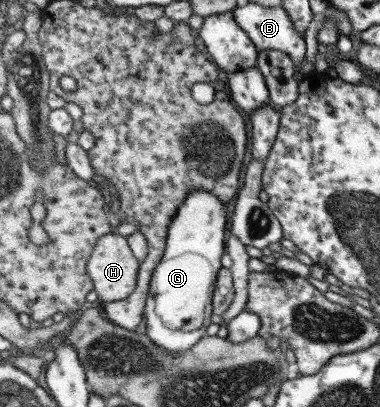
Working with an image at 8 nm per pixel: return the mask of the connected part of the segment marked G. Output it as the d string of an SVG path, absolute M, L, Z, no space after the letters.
M190 190L183 204L178 208L167 229L162 258L153 269L149 287L151 294L145 301L144 327L145 334L154 345L168 353L182 353L192 347L196 341L205 336L211 314L211 295L217 271L221 268L220 256L225 253L225 236L227 230L224 216L226 204L204 190Z

